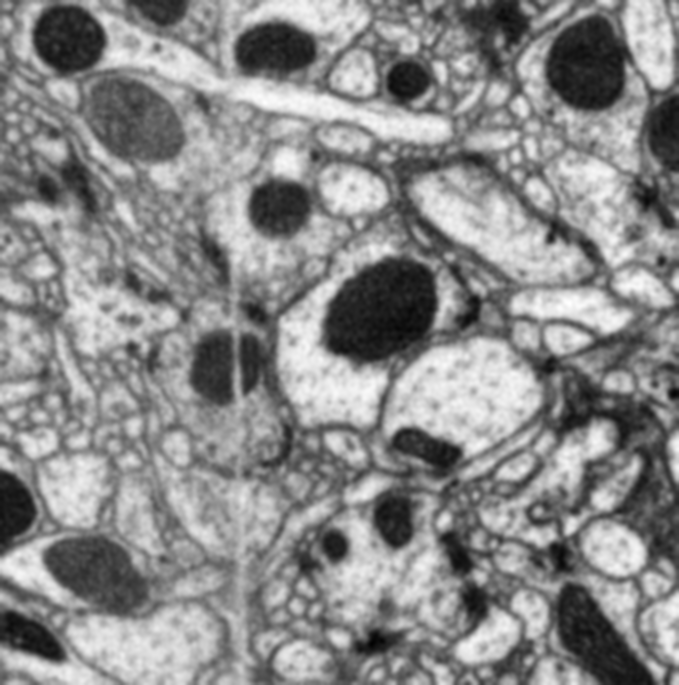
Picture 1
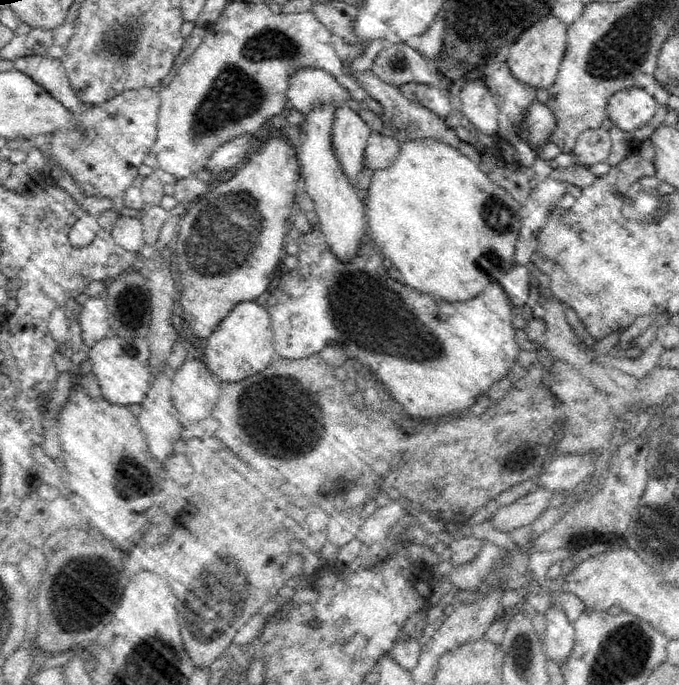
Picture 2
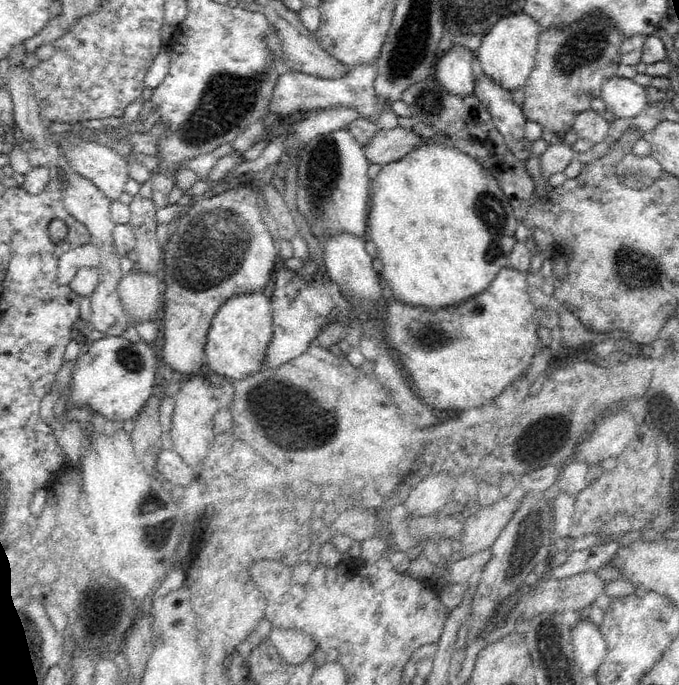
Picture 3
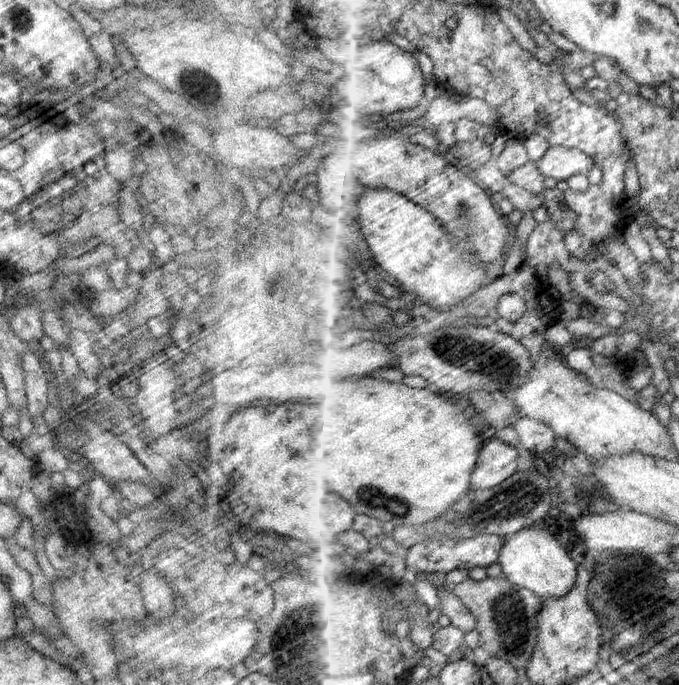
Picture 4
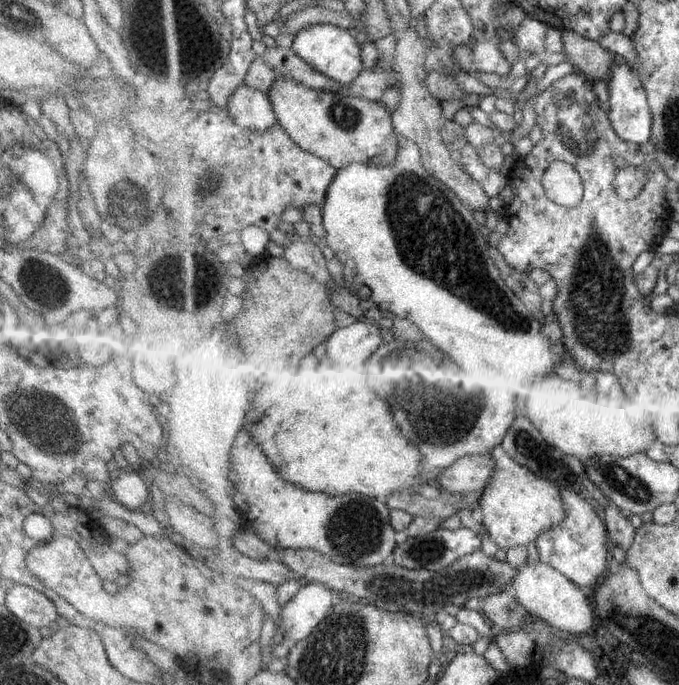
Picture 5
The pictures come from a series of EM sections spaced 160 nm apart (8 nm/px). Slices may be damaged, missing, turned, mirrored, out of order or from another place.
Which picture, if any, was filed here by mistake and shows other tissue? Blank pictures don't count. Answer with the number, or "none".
none

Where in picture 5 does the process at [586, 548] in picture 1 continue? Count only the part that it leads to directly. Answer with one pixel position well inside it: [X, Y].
[518, 506]

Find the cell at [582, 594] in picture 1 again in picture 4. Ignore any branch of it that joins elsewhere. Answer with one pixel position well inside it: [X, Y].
[507, 617]

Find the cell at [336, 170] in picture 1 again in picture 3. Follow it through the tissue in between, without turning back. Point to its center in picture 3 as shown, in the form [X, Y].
[238, 338]

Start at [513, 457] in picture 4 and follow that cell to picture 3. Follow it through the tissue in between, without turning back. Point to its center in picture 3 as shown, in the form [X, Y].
[384, 146]

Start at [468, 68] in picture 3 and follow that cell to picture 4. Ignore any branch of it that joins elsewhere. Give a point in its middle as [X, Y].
[630, 530]

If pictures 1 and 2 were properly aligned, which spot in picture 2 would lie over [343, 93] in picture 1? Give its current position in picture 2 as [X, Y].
[149, 386]

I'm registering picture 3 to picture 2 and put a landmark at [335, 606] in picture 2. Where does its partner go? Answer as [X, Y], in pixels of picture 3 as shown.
[356, 606]

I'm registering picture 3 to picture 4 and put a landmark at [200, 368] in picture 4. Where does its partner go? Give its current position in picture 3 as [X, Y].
[421, 458]

